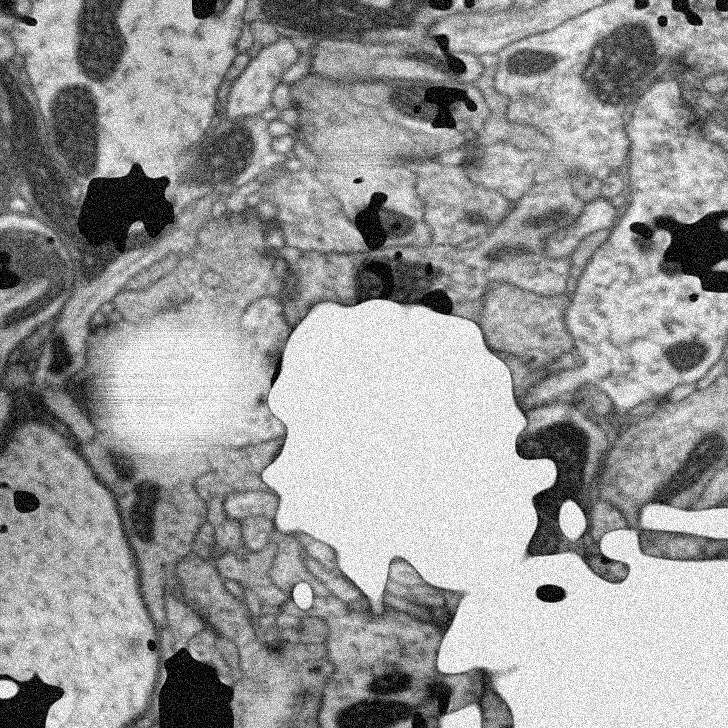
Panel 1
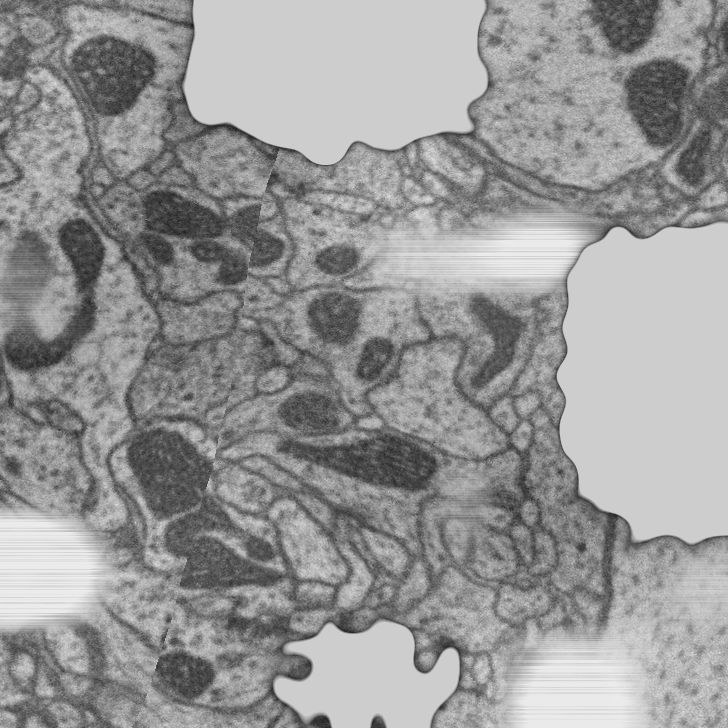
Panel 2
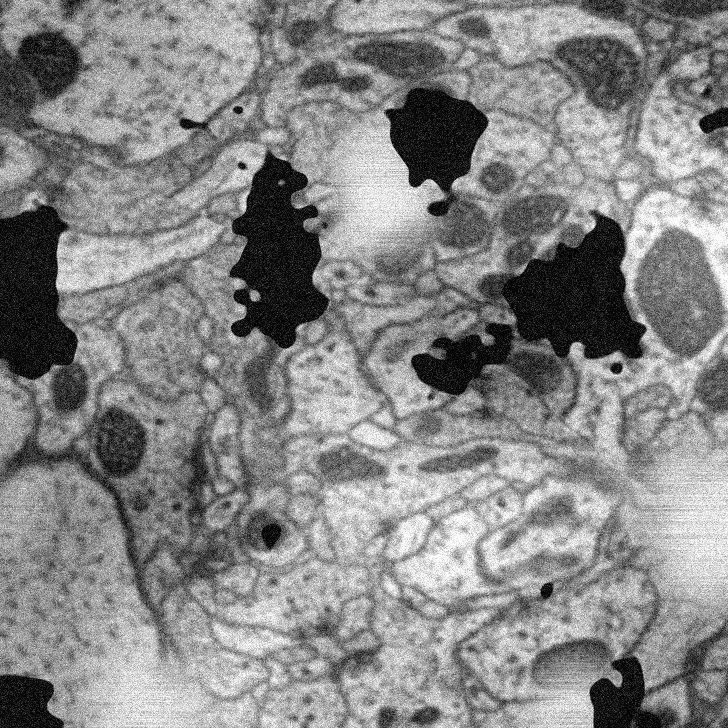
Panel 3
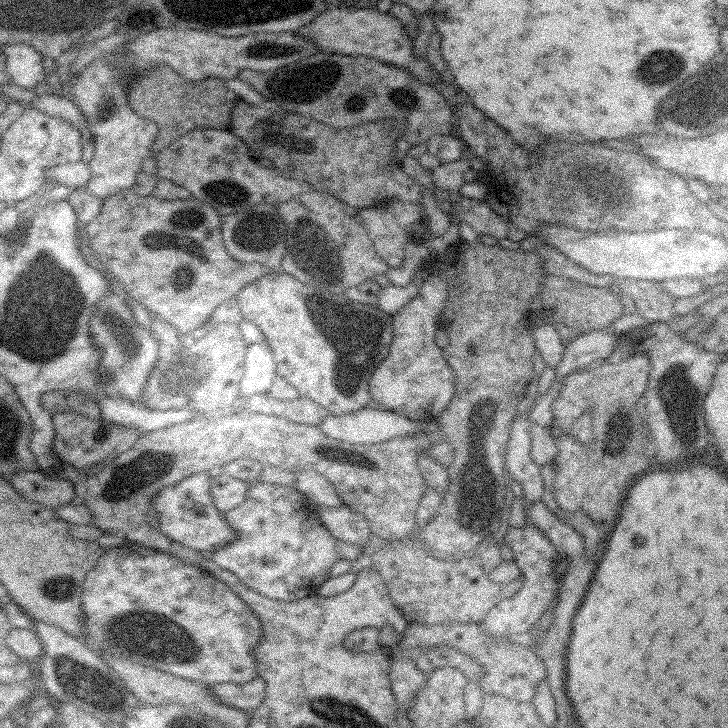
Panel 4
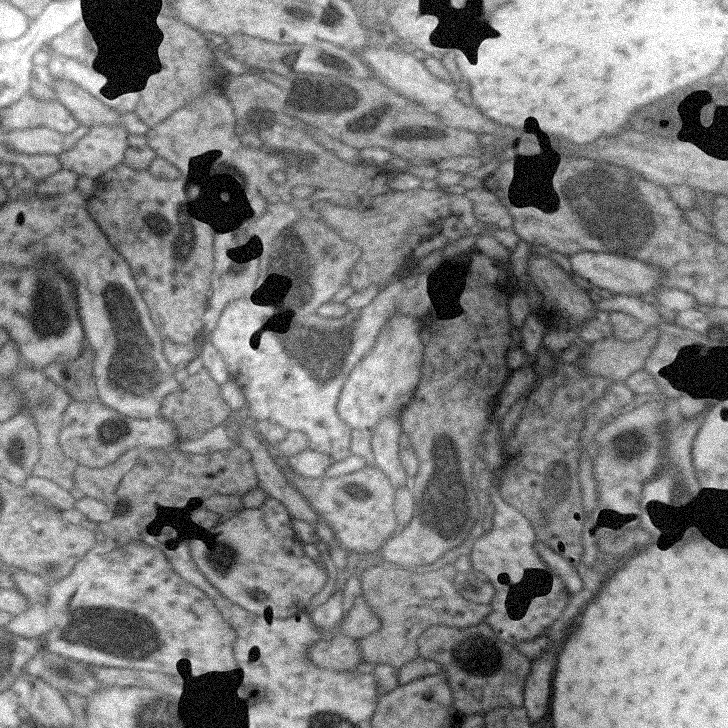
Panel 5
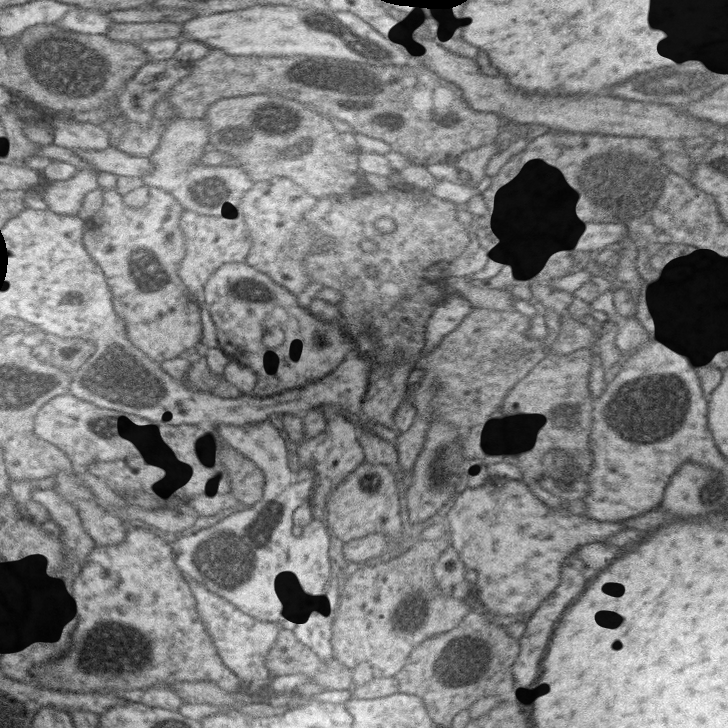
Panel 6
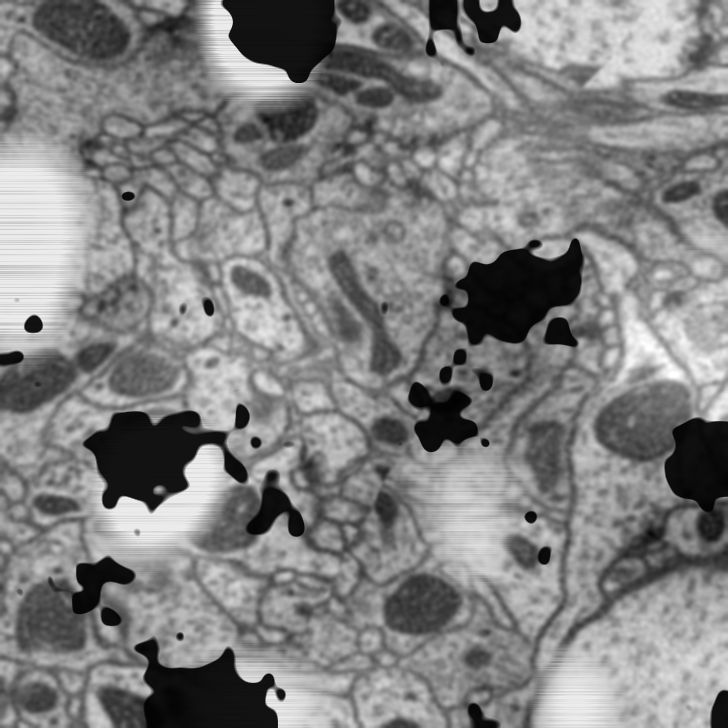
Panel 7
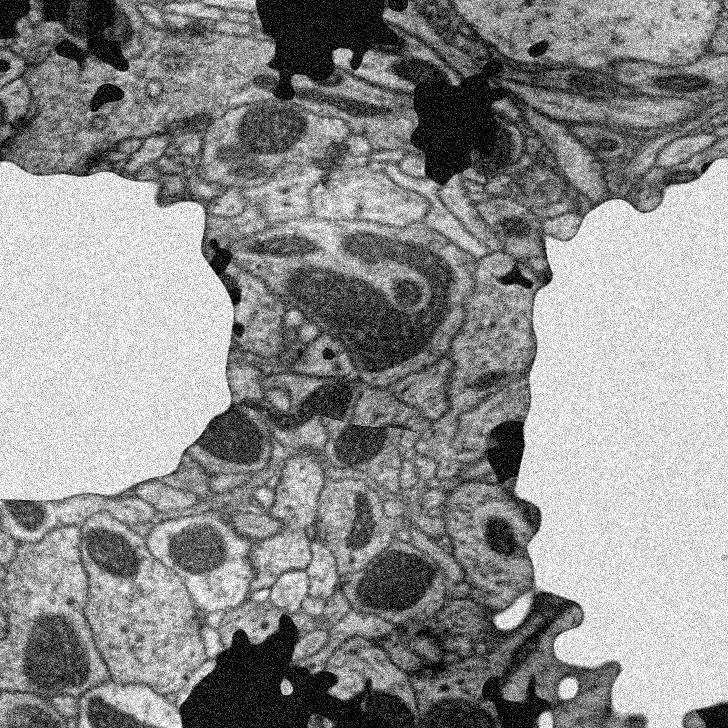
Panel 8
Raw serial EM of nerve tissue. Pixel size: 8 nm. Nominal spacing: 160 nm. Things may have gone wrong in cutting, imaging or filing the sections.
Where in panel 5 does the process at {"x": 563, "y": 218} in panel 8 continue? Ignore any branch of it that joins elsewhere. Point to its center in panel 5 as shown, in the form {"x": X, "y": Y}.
{"x": 613, "y": 273}

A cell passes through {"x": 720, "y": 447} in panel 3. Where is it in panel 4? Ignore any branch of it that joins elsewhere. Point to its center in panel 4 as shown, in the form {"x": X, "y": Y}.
{"x": 53, "y": 493}

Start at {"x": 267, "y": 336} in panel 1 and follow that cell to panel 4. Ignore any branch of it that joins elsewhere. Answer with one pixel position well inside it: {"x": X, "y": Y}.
{"x": 414, "y": 383}

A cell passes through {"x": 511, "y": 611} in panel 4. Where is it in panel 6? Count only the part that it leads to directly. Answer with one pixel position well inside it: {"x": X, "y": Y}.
{"x": 514, "y": 543}

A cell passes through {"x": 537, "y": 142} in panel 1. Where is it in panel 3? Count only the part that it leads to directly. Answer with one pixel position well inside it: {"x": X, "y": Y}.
{"x": 532, "y": 91}

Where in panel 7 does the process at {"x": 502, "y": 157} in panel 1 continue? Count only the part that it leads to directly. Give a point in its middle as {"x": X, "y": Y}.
{"x": 239, "y": 191}

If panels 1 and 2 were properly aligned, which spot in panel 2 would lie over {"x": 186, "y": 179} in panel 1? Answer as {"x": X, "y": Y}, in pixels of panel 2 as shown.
{"x": 526, "y": 210}

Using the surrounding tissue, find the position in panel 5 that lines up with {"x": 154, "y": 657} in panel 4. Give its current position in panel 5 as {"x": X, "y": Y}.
{"x": 137, "y": 655}

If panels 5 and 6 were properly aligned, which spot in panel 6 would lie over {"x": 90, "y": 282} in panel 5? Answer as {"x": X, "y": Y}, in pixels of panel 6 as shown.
{"x": 74, "y": 308}

